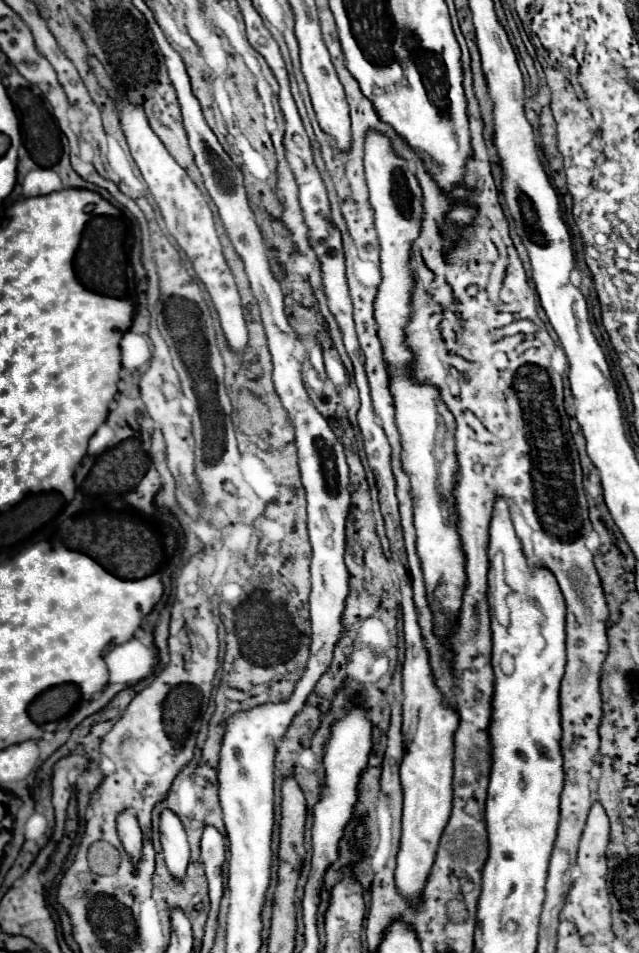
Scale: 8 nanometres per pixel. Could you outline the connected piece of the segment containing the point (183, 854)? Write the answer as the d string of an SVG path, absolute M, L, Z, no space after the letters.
M171 810L161 814L161 848L173 880L183 882L189 866L189 844L181 820Z

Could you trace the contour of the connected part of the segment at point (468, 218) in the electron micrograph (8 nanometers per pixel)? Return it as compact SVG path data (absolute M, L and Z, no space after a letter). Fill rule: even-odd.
M455 206L449 214L447 214L447 218L453 222L453 224L457 224L457 226L467 226L467 224L471 224L473 222L473 218L475 218L475 210L471 208L471 206Z

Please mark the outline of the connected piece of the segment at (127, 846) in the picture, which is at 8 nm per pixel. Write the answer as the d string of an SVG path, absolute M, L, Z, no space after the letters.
M131 812L119 814L117 830L119 830L123 850L127 852L129 860L133 864L137 864L141 860L141 856L143 856L143 834L139 830L139 824L135 822L135 816Z

